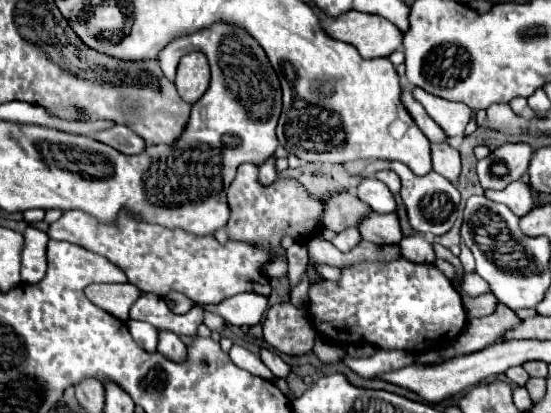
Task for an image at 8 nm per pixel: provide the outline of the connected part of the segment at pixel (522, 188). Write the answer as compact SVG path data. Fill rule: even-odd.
M513 181L511 185L507 185L501 191L489 189L489 191L485 191L485 197L507 205L517 217L523 217L533 209L533 199L529 193L529 185L525 185L525 181Z

